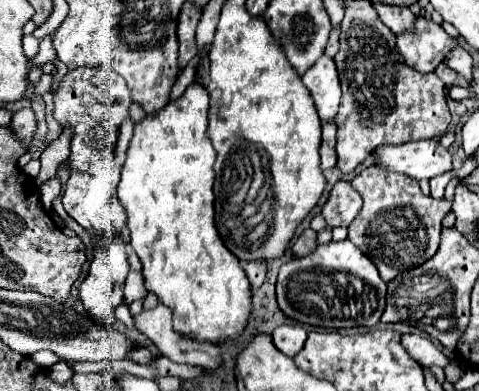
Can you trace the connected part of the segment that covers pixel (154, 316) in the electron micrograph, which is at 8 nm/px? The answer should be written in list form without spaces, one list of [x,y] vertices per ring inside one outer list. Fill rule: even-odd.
[[[157,304],[151,310],[141,310],[133,316],[133,322],[139,332],[143,332],[163,356],[171,358],[179,364],[201,366],[207,370],[215,370],[221,364],[221,350],[209,342],[197,342],[187,334],[177,334],[173,330],[171,312],[167,306]]]

